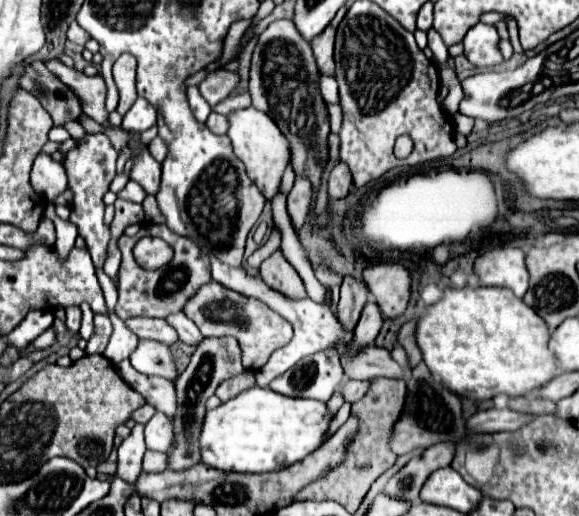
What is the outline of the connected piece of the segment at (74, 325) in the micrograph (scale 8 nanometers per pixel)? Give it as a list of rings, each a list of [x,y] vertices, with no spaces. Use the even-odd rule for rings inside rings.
[[[78,306],[74,308],[66,308],[66,326],[70,332],[78,332],[80,330],[80,320],[82,320],[82,312]]]

